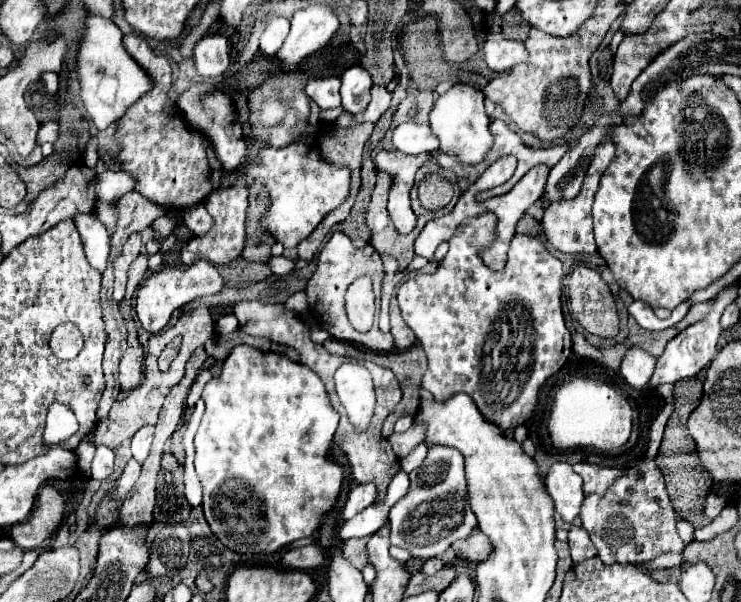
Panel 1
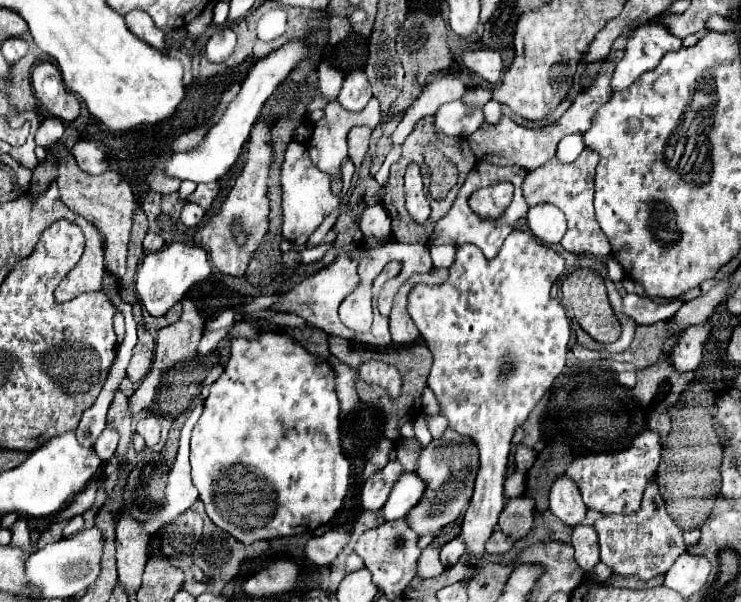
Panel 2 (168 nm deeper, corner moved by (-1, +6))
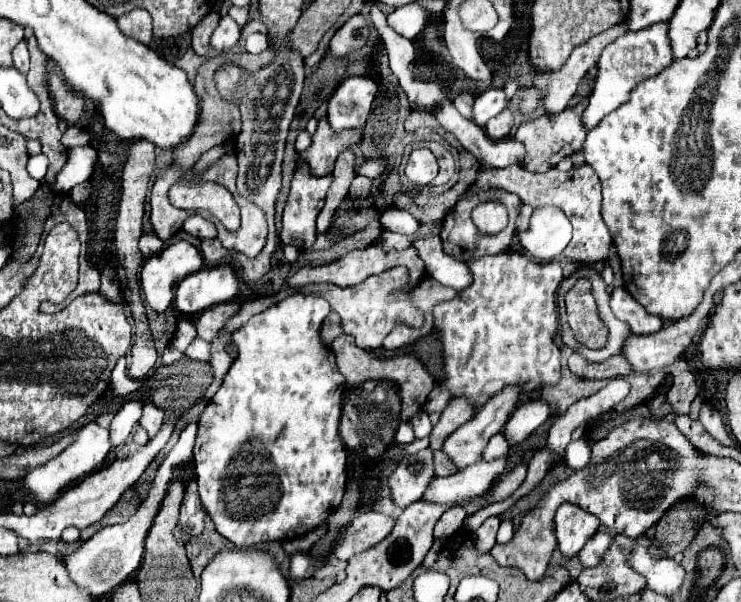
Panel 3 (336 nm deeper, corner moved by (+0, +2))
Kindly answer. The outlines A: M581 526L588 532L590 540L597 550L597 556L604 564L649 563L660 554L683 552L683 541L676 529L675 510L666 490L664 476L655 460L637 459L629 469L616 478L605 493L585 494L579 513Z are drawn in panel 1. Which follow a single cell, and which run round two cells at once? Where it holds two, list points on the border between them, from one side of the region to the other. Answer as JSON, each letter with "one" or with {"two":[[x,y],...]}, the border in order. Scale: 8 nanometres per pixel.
{"A":"one"}

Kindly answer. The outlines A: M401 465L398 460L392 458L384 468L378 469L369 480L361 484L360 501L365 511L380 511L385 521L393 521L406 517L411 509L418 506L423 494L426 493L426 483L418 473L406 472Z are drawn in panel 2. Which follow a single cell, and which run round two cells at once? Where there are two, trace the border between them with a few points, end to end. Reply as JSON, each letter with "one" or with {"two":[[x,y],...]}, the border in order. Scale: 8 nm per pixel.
{"A":{"two":[[405,470],[392,486],[389,496],[380,511]]}}

